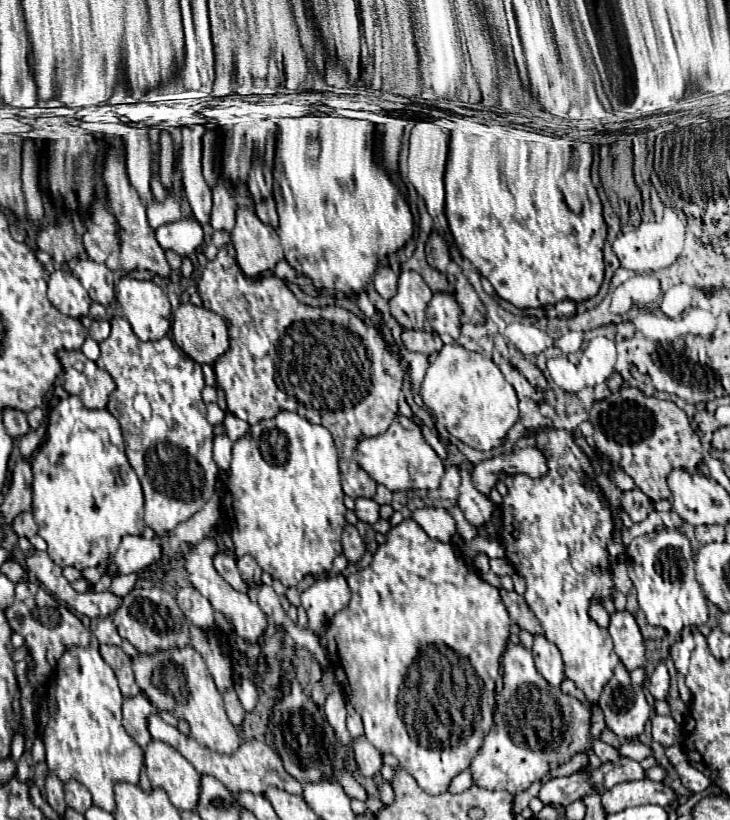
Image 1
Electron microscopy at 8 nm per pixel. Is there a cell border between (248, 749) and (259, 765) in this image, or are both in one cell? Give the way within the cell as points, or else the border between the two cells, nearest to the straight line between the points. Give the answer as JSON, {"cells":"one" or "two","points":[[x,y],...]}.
{"cells":"one","points":[[251,760]]}

